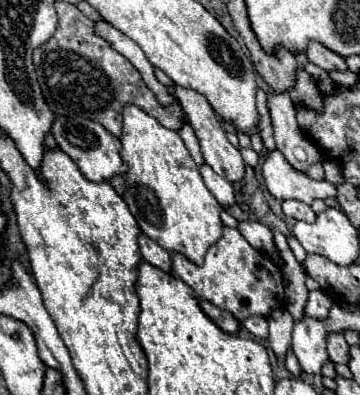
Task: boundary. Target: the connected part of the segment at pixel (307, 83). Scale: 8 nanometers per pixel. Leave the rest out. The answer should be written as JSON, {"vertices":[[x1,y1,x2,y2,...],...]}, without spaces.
{"vertices":[[296,69,296,79,294,87,290,89,290,97,296,103,296,107,306,105,312,109,322,109,322,95,318,93,314,83,310,81,310,75,304,69]]}

